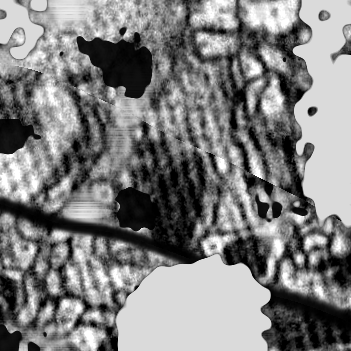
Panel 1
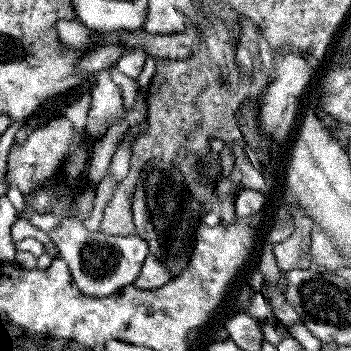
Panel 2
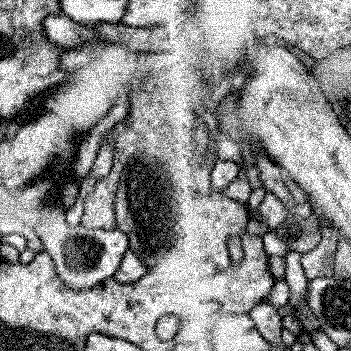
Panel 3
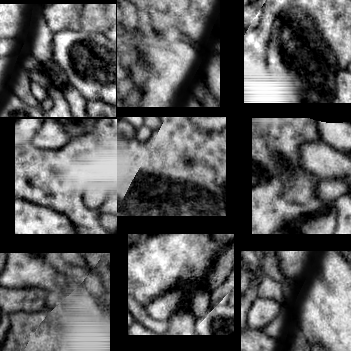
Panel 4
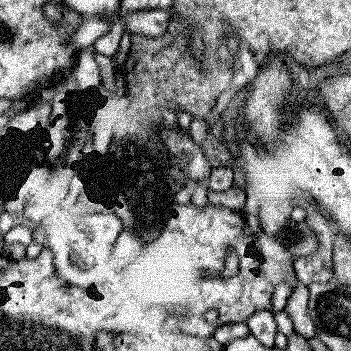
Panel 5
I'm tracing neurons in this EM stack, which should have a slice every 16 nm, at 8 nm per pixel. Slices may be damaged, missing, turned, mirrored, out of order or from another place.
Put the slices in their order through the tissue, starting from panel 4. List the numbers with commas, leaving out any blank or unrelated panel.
4, 3, 2, 1, 5

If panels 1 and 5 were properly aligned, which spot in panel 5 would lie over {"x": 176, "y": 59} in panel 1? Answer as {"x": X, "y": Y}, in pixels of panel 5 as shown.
{"x": 184, "y": 36}

